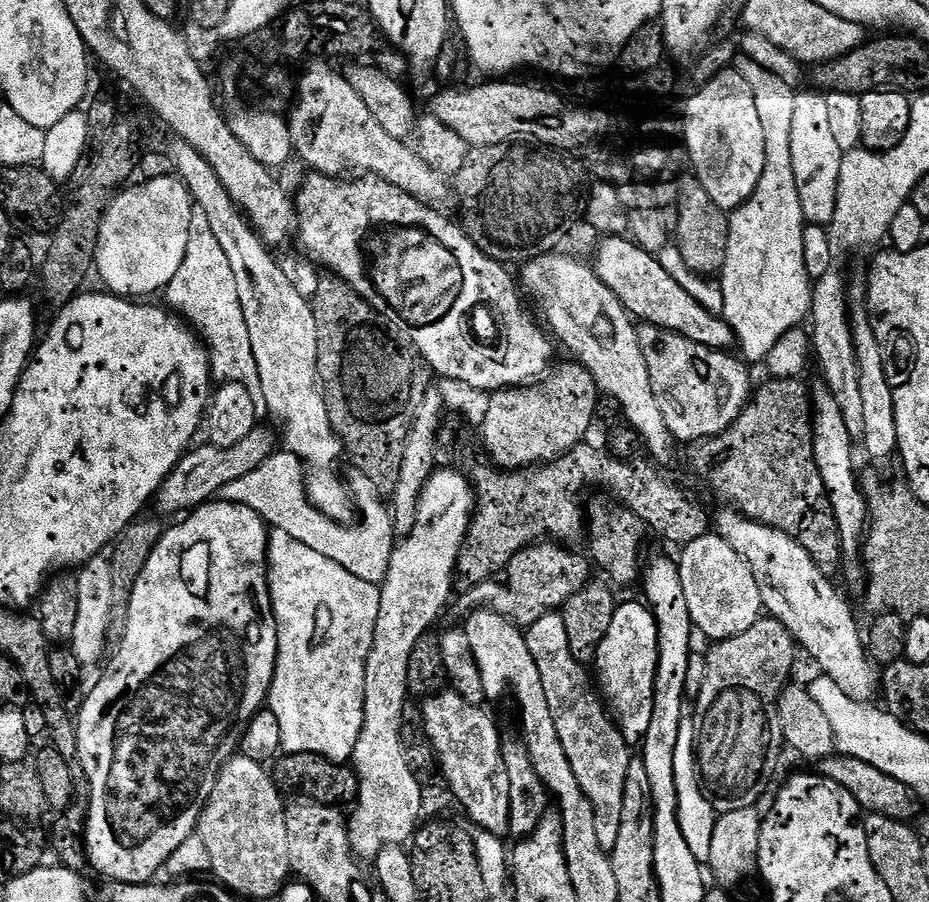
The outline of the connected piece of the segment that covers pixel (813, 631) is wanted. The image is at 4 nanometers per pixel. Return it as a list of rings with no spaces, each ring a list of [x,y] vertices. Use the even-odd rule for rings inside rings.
[[[738,510],[727,511],[720,512],[717,516],[714,516],[715,527],[716,524],[720,527],[717,528],[718,535],[730,546],[734,546],[737,554],[750,566],[750,570],[754,574],[754,582],[758,582],[758,590],[762,594],[764,612],[771,619],[782,622],[782,626],[786,626],[786,630],[797,645],[803,651],[805,648],[812,655],[813,662],[820,667],[819,671],[823,675],[829,676],[837,684],[838,690],[843,690],[845,694],[850,694],[850,698],[855,700],[875,701],[881,691],[882,680],[872,660],[869,659],[862,628],[860,632],[851,606],[844,601],[845,593],[839,587],[836,589],[832,585],[833,581],[824,575],[823,570],[814,562],[814,558],[810,558],[810,554],[806,554],[804,547],[795,538],[787,536],[782,530],[760,524],[757,520],[750,520]]]

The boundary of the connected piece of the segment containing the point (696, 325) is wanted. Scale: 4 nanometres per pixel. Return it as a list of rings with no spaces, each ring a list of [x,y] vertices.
[[[608,234],[601,240],[604,241],[596,248],[596,277],[622,302],[629,316],[677,332],[707,348],[728,350],[736,344],[734,330],[723,315],[706,311],[663,269],[662,262],[653,253],[642,250],[631,238],[620,234]]]

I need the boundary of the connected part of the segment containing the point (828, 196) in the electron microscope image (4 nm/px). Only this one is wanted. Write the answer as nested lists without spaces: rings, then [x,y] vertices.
[[[801,91],[798,96],[798,158],[794,162],[794,178],[798,182],[798,198],[802,202],[802,214],[809,225],[831,224],[834,218],[834,206],[838,198],[838,170],[842,170],[844,151],[833,138],[828,121],[826,95],[819,91]]]

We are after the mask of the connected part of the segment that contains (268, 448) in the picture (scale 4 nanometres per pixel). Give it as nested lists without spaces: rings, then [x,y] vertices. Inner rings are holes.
[[[258,426],[250,434],[242,438],[237,446],[230,448],[210,447],[208,445],[197,445],[189,449],[174,470],[164,480],[163,486],[154,498],[154,506],[164,514],[184,514],[209,503],[218,493],[222,486],[229,485],[235,479],[250,474],[256,470],[269,456],[272,456],[278,448],[278,434],[264,426]]]

